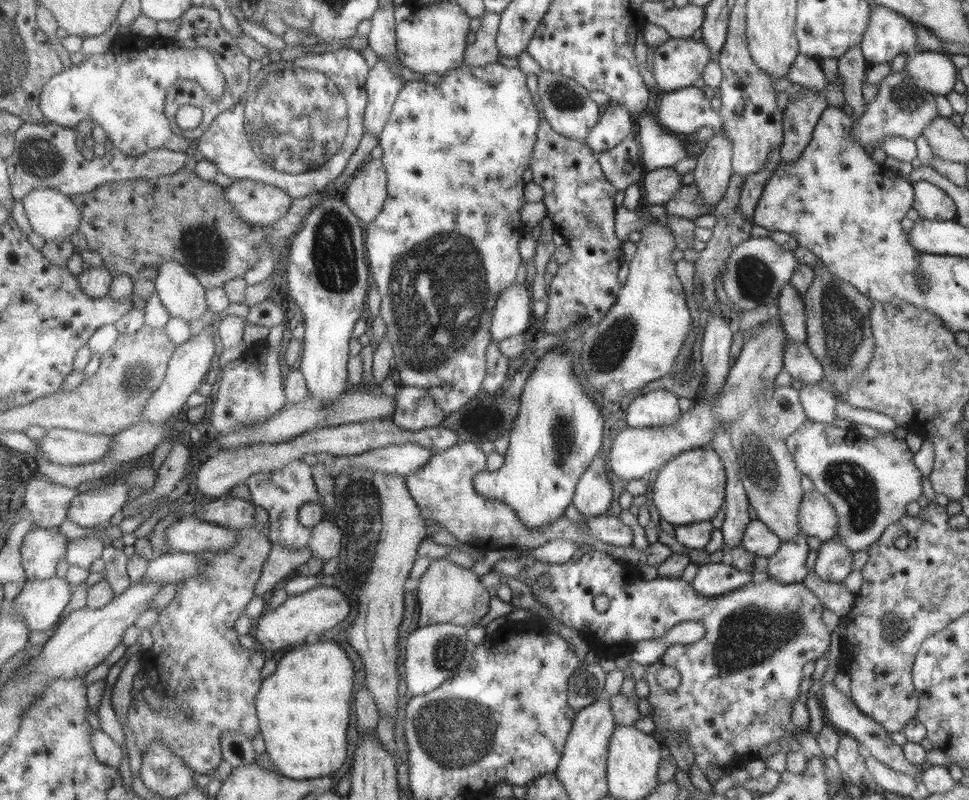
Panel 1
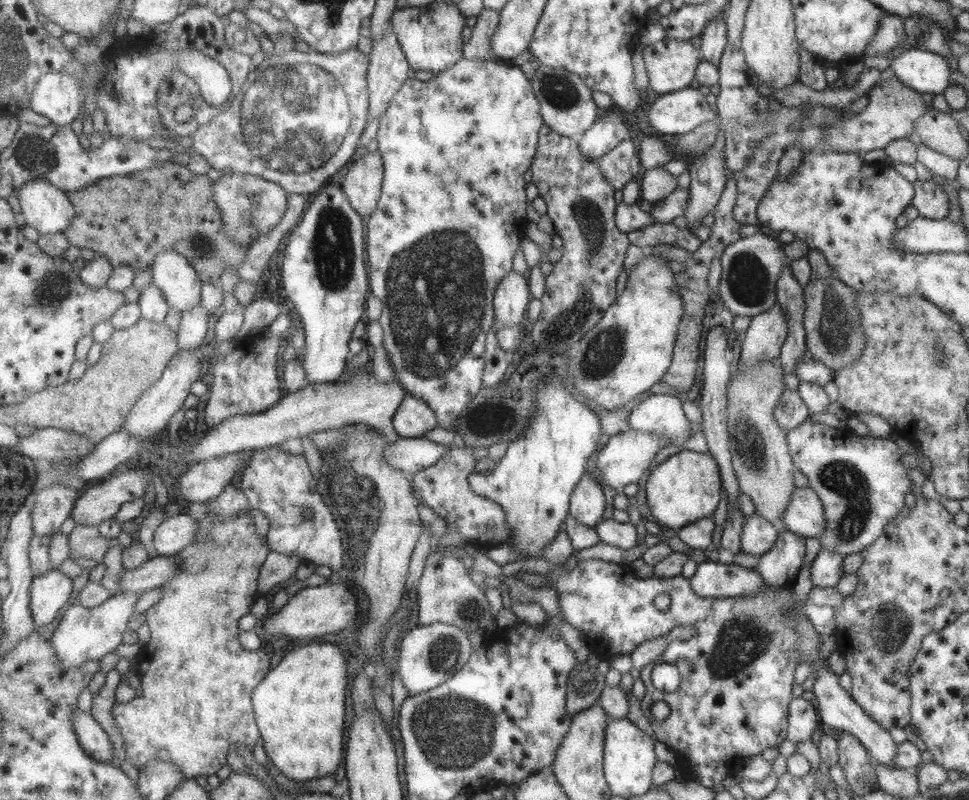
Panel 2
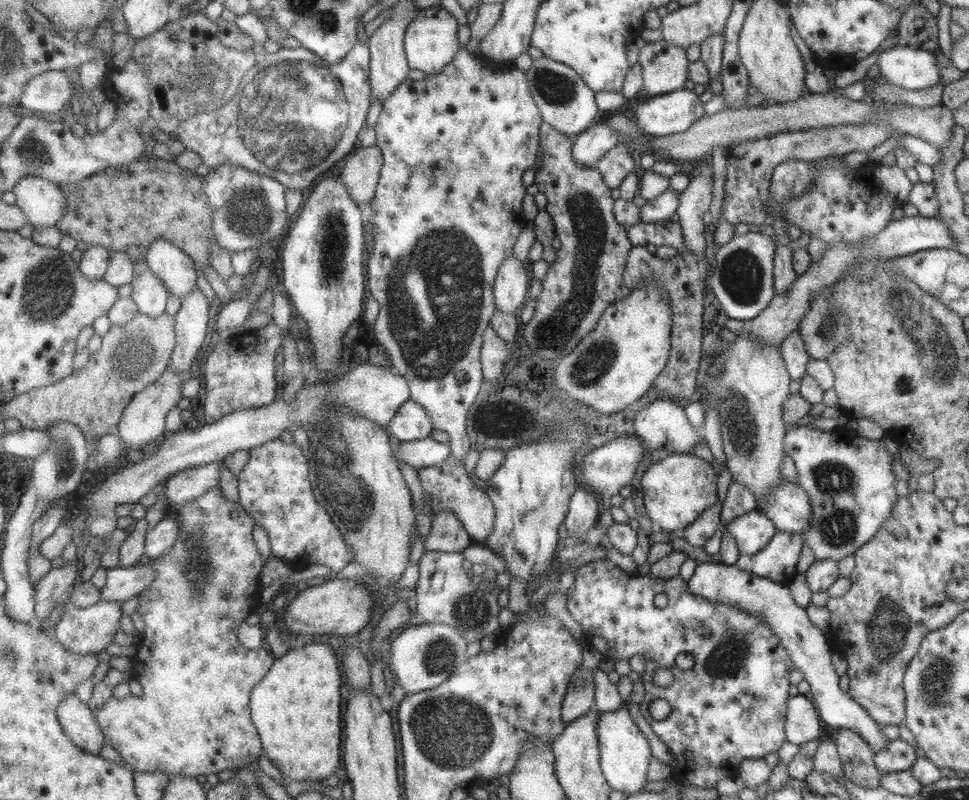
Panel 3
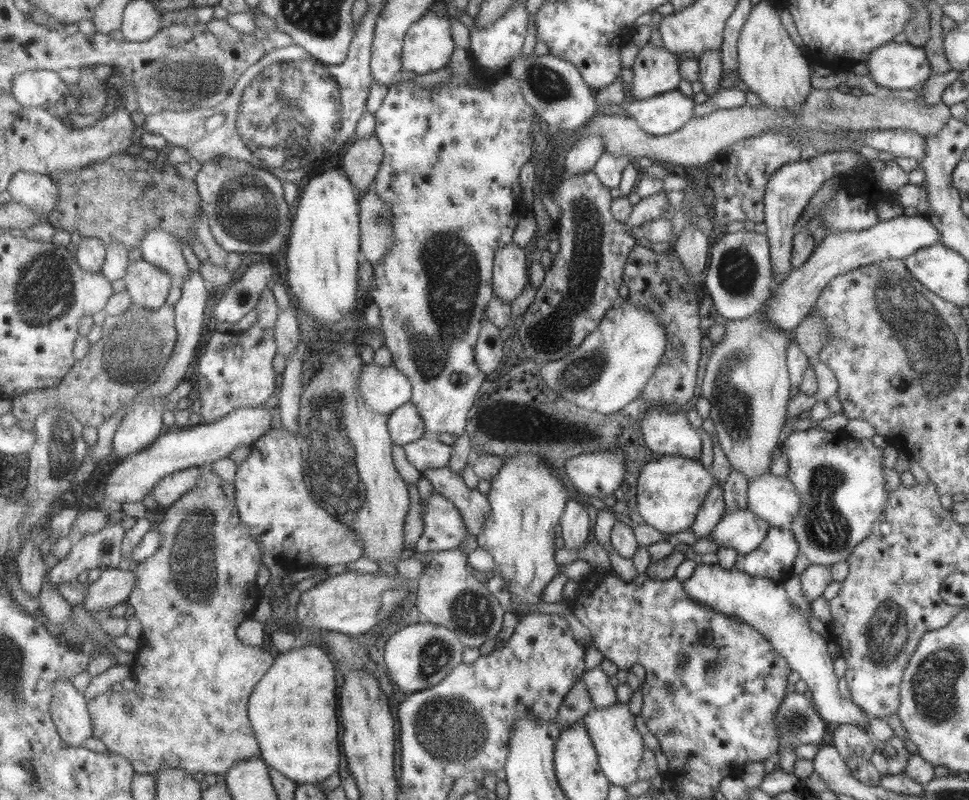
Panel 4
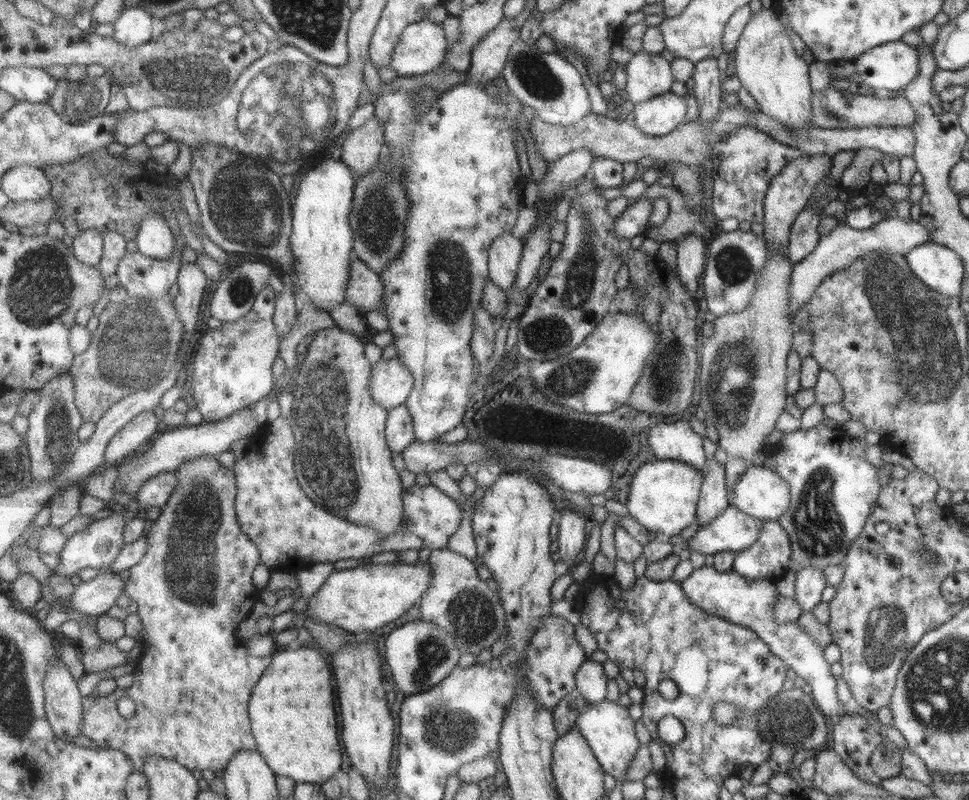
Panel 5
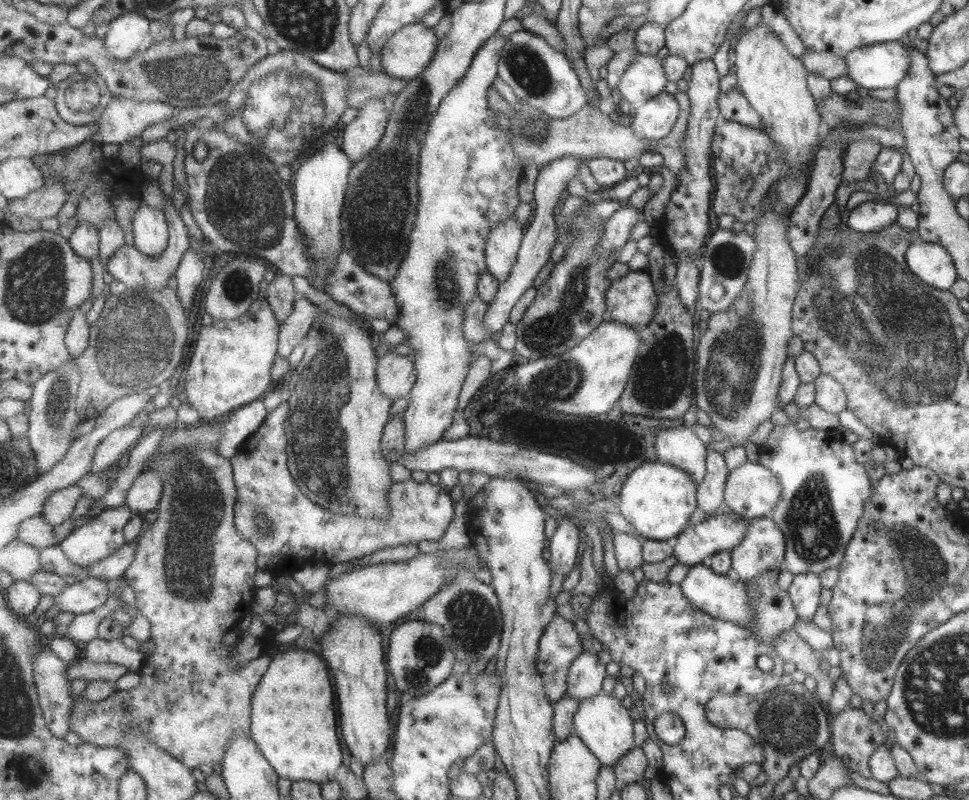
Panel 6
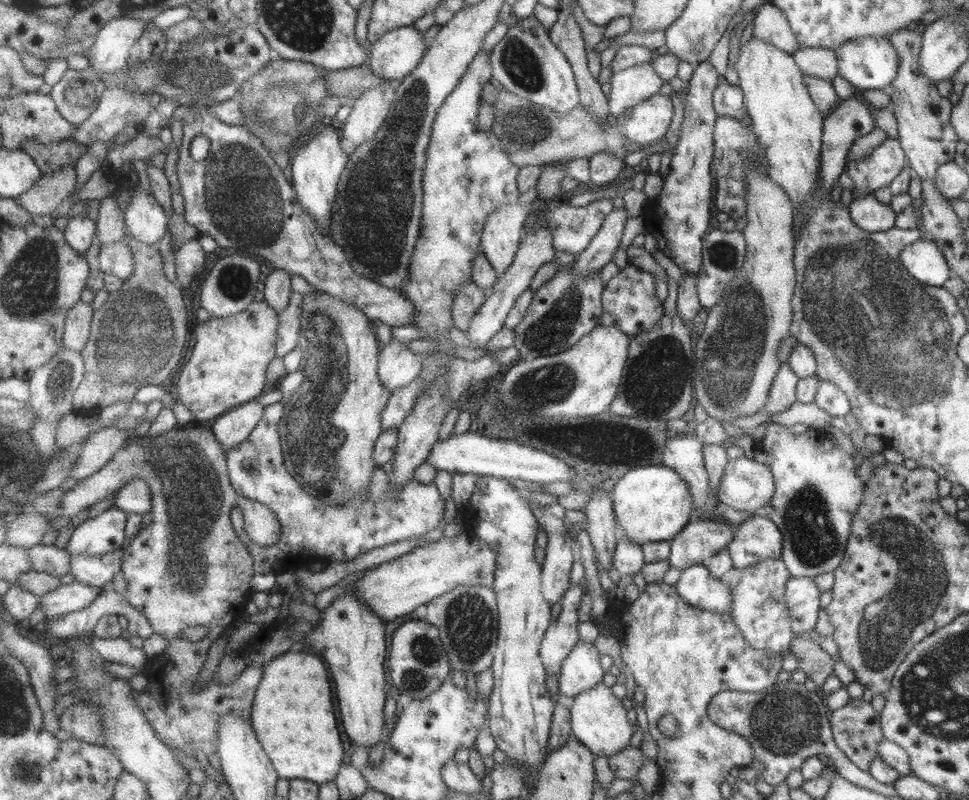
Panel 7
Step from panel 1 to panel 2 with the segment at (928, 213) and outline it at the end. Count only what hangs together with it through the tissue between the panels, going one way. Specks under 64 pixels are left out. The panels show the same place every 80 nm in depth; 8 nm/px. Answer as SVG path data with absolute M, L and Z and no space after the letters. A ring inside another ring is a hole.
M930 179L913 182L914 195L911 206L918 210L918 216L939 220L947 218L950 204L942 186Z

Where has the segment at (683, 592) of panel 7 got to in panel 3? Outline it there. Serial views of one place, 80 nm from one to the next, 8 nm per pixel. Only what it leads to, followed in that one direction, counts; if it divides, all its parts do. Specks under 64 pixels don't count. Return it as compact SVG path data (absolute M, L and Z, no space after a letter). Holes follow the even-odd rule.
M713 561L699 563L693 574L687 580L689 592L701 596L711 602L732 604L741 607L758 616L778 638L780 647L791 657L794 668L801 671L804 680L810 685L810 693L815 711L823 726L831 728L849 729L861 736L861 739L871 747L873 754L887 747L887 738L883 735L881 726L877 725L865 713L865 709L857 704L849 693L844 693L838 685L839 676L833 670L829 656L830 650L827 635L822 633L806 615L804 608L797 606L789 595L786 584L773 582L768 578L761 578L735 565L726 565Z

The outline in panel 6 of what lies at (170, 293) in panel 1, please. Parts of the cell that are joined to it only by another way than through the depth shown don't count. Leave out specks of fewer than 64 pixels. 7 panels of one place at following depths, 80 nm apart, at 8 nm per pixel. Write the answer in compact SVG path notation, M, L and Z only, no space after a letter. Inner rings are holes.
M143 204L133 215L134 245L147 256L161 256L169 247L170 223L165 211Z

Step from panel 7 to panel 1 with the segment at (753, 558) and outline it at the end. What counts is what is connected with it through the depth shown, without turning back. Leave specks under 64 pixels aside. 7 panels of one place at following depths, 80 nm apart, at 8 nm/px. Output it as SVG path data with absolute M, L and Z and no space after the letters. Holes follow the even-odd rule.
M802 534L785 542L781 540L777 552L767 558L769 563L765 577L782 583L801 583L808 573L805 558L809 549L805 538Z

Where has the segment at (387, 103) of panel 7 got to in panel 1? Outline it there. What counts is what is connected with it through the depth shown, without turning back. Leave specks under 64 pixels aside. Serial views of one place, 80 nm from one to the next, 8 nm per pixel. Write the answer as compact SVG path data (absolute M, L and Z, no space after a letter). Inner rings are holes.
M370 159L342 195L363 224L376 222L388 200L388 172L383 160Z

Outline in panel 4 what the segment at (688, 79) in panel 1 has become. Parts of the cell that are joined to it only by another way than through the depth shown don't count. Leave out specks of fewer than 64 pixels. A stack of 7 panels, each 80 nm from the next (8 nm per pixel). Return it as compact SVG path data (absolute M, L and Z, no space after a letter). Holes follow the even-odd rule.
M643 46L630 67L633 85L629 88L633 100L645 100L652 96L677 89L681 80L679 58L665 47Z

